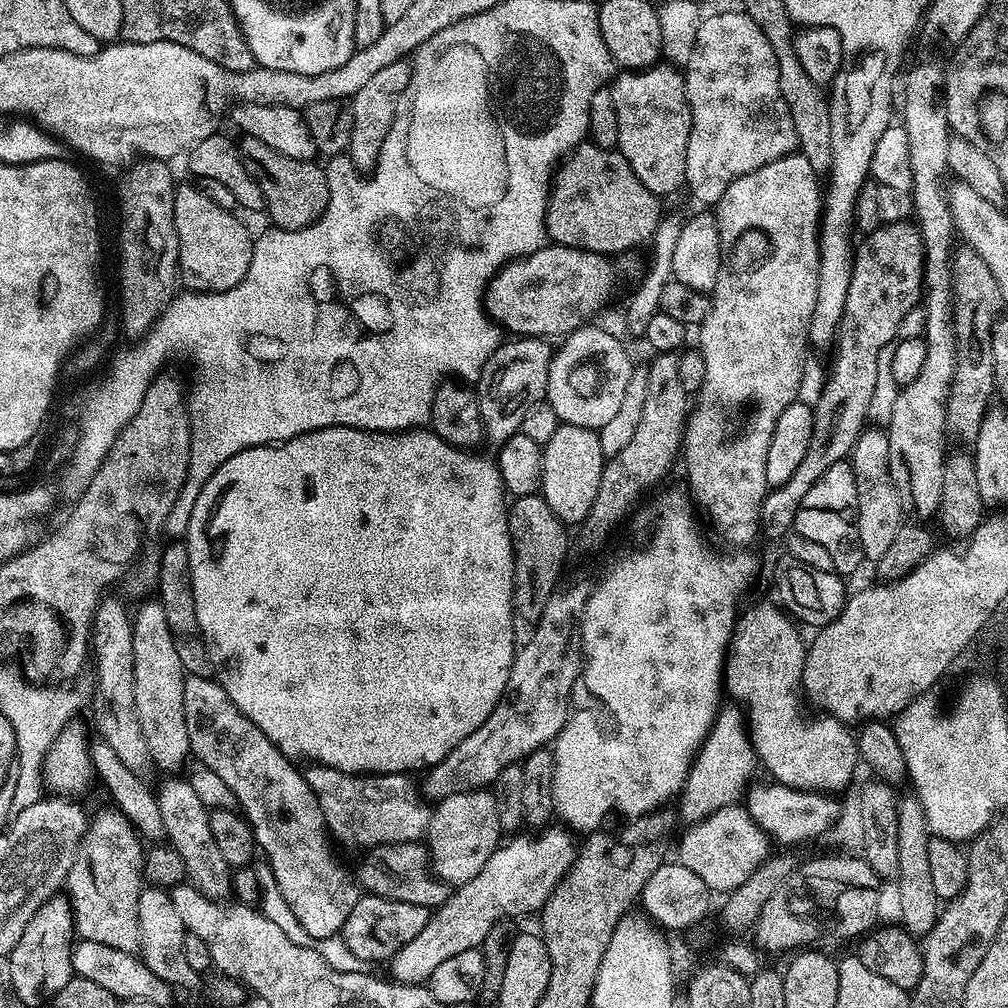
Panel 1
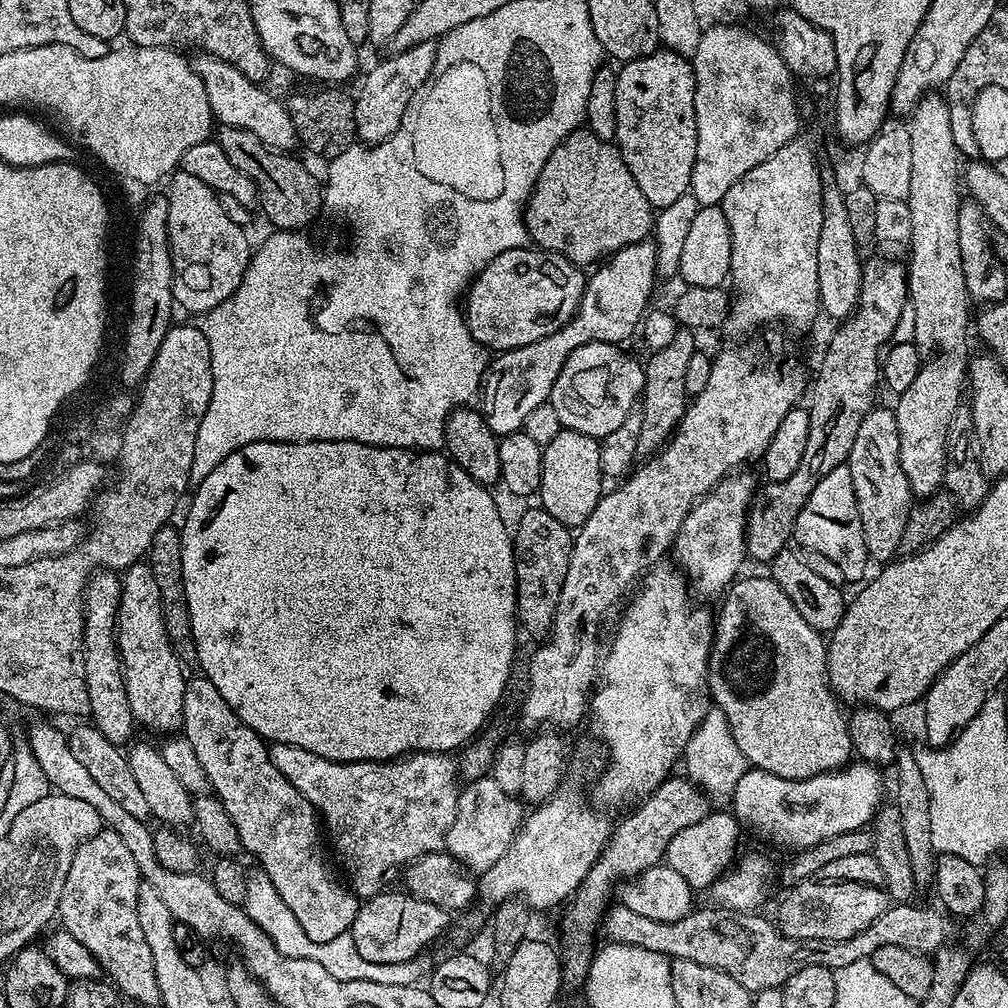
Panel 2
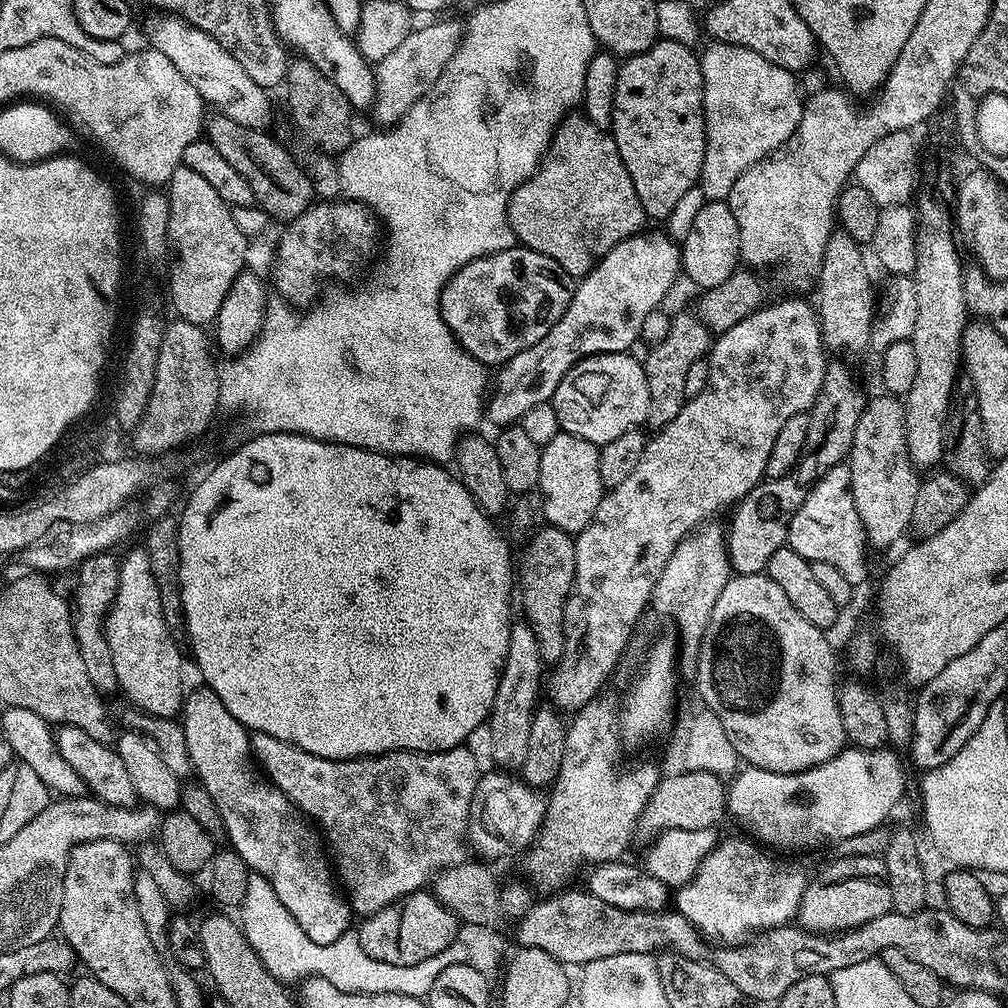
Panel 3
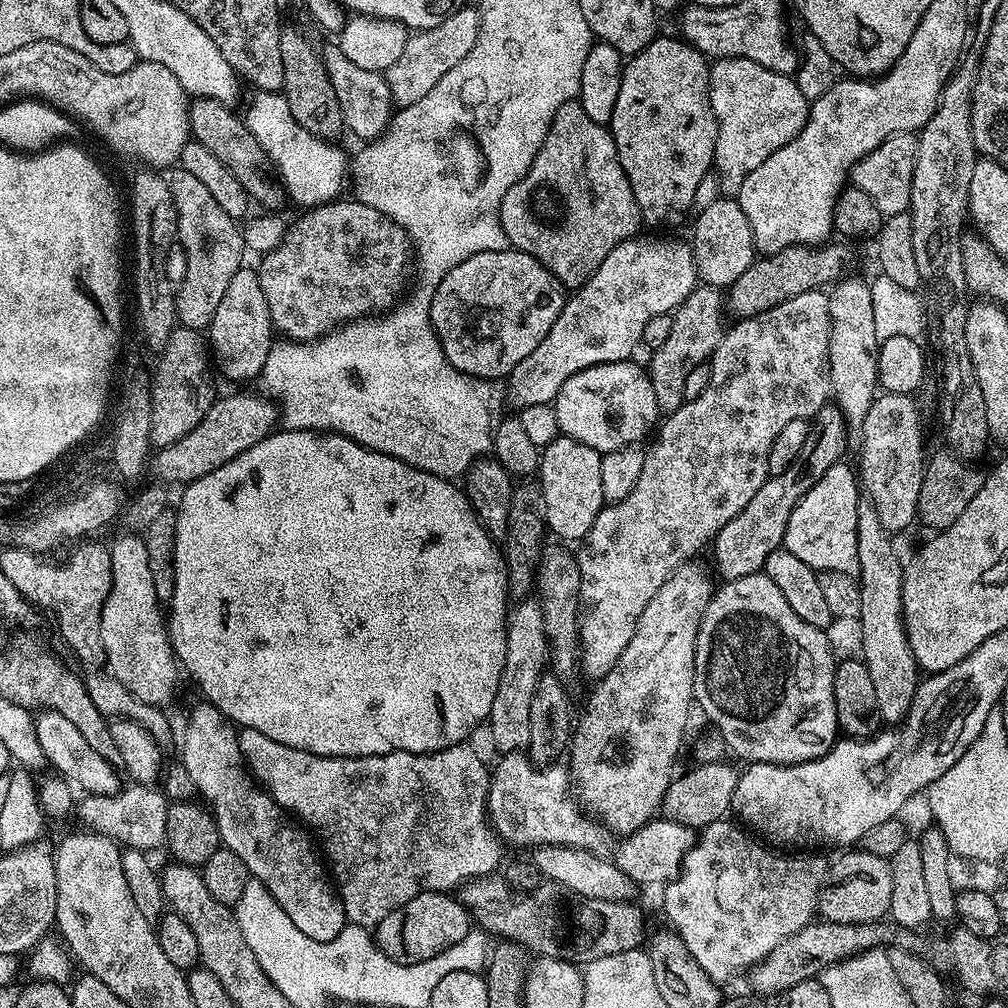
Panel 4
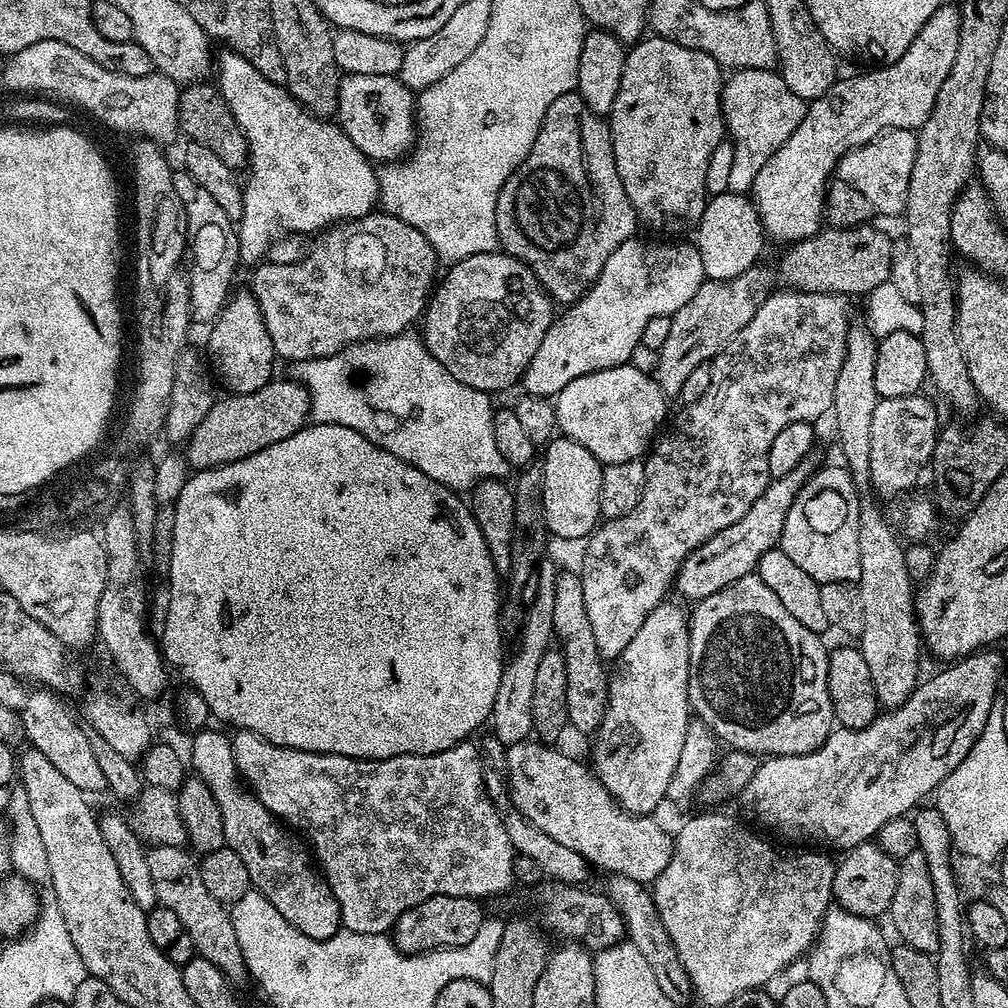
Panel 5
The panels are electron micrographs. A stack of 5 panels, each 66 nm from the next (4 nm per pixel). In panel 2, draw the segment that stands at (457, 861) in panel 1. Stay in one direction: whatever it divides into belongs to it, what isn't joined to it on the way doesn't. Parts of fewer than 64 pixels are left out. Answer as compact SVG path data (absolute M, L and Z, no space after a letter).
M491 775L465 783L458 798L454 826L450 826L444 839L444 848L448 855L454 857L459 864L464 865L469 873L479 874L490 870L490 866L494 866L494 862L498 862L498 858L502 858L502 854L506 854L510 842L520 831L520 825L523 824L525 815L525 805L516 796L508 796L506 790L502 790L502 786L498 786L498 782L492 780Z

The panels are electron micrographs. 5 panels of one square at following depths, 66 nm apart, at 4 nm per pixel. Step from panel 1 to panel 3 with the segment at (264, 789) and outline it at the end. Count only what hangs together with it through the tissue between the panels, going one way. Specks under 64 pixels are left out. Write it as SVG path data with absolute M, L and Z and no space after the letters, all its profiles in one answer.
M199 687L193 692L191 689L184 697L182 723L186 734L186 750L195 779L210 794L210 798L214 798L214 806L218 806L218 814L224 823L223 835L228 836L232 843L229 844L231 851L239 854L249 870L262 874L262 878L270 882L274 894L278 894L278 902L282 902L282 906L290 910L294 922L298 922L310 942L333 944L343 932L349 931L351 924L348 923L354 920L354 913L334 883L334 872L322 847L321 837L314 831L304 813L290 802L290 798L286 798L286 794L282 794L282 790L274 787L258 767L250 751L249 729L240 724L238 718L234 718L234 714L226 710L226 706L222 706L222 698L218 698L212 688Z

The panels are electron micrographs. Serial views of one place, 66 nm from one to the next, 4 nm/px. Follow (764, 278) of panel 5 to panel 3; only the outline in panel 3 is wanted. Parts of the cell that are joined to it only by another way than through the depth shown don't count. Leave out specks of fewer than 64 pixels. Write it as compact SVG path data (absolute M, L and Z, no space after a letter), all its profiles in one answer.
M695 311L675 313L670 322L670 330L662 342L651 345L648 356L643 360L646 386L650 386L650 410L648 424L659 430L667 426L674 418L678 418L678 410L682 410L686 394L686 373L694 362L707 357L714 339L713 333L700 321Z

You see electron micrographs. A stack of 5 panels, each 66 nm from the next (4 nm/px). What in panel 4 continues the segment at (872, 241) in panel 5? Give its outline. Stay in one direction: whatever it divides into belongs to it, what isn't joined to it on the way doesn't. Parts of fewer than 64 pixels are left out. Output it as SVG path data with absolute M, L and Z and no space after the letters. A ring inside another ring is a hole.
M825 242L819 246L795 244L786 250L761 255L752 261L750 270L745 270L726 290L726 312L736 320L745 320L762 314L798 294L827 289L849 271L852 252L849 245ZM848 268L848 269L847 269ZM732 315L732 316L731 316Z

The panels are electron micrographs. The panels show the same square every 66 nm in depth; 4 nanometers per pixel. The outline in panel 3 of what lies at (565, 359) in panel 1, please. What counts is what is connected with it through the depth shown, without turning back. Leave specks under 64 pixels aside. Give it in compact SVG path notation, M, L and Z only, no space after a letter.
M628 352L602 353L600 356L587 356L580 360L558 382L558 390L554 390L551 404L558 414L561 429L578 438L586 438L586 442L603 446L614 442L614 438L621 437L631 428L640 428L648 424L648 411L650 410L650 386L646 386L646 374L641 361L636 360Z

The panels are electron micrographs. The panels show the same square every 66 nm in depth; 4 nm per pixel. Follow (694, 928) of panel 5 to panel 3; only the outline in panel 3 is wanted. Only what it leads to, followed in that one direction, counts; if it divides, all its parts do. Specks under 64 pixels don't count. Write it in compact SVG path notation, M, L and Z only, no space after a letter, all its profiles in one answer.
M728 836L721 844L719 841L708 851L706 858L698 866L696 873L688 879L687 884L683 884L674 892L675 911L681 912L701 936L709 941L720 940L716 942L726 946L738 946L751 941L757 934L767 932L770 928L783 928L789 922L795 921L802 894L810 883L810 876L807 876L798 865L791 864L788 861L791 859L781 858L765 850L759 843L740 836Z

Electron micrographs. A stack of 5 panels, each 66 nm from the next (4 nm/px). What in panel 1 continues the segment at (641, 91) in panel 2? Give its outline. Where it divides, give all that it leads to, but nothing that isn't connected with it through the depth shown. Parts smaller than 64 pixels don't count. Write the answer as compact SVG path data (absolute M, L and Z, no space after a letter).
M657 62L650 68L624 70L611 81L614 114L618 114L618 142L616 148L630 162L630 170L638 174L638 182L654 195L667 198L671 192L685 187L686 142L690 142L690 102L686 98L683 71L667 62Z

